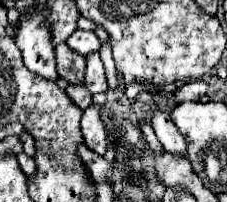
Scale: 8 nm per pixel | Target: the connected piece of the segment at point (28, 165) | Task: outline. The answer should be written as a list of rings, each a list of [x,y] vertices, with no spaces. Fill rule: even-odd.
[[[19,154],[17,156],[17,160],[19,160],[19,166],[21,166],[21,170],[23,170],[23,174],[25,176],[35,176],[37,174],[37,168],[35,168],[35,160],[31,158],[31,156],[27,156],[27,154]]]

